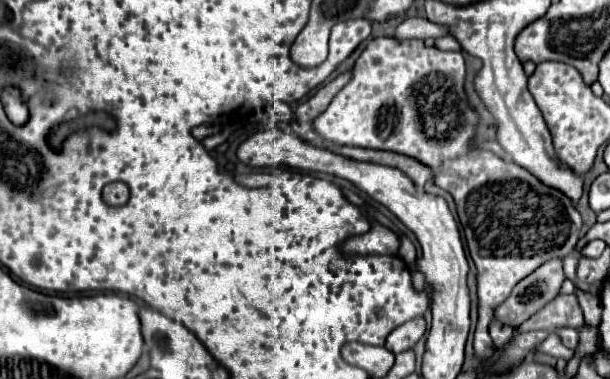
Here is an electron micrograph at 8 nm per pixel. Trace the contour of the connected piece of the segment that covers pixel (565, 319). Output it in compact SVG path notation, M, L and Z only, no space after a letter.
M558 295L542 307L536 315L528 319L528 323L520 325L520 333L524 331L534 331L534 329L560 329L560 327L572 327L572 329L582 329L584 327L584 317L582 309L578 305L576 295Z

